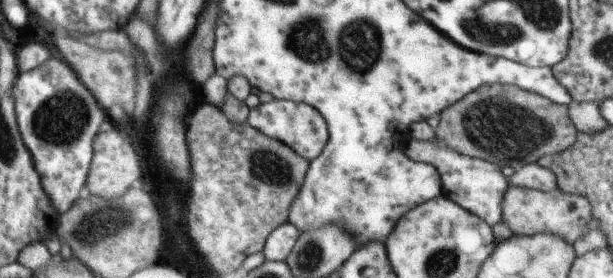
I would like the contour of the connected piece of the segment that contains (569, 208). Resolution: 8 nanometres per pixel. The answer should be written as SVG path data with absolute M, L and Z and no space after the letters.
M507 186L502 199L502 222L512 234L532 236L533 234L555 234L565 238L567 244L575 243L577 238L587 234L587 222L591 219L590 204L579 194L569 194L560 189L542 192L519 186Z

